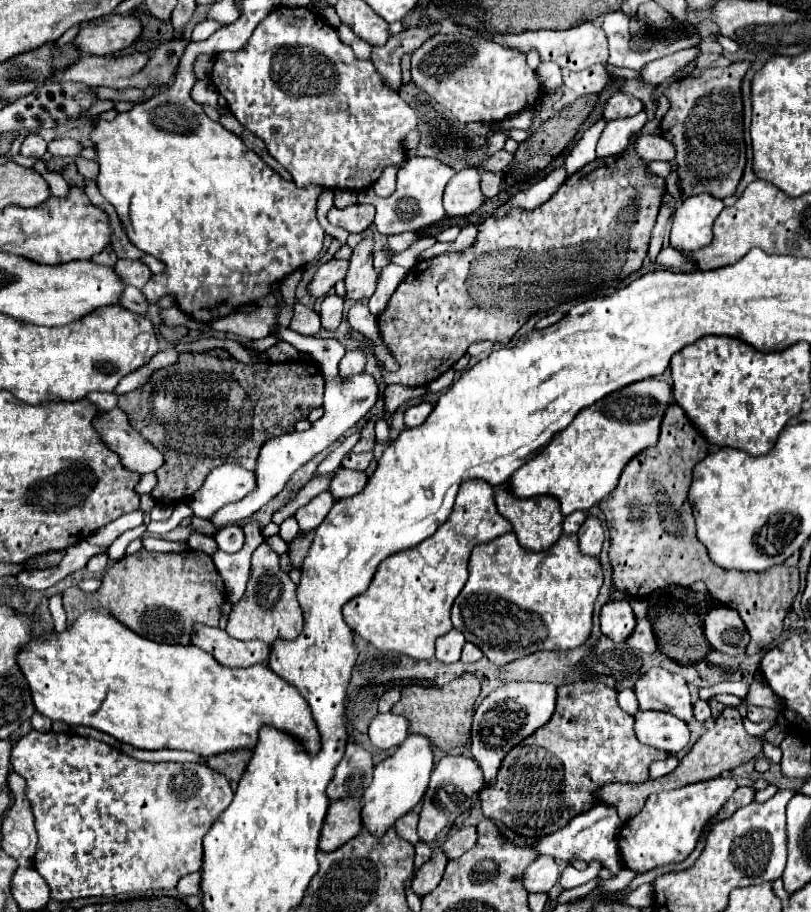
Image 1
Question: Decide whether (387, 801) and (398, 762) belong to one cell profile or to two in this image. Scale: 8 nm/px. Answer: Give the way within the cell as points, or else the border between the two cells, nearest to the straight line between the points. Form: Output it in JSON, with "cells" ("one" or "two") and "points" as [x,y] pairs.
{"cells":"one","points":[[389,799]]}

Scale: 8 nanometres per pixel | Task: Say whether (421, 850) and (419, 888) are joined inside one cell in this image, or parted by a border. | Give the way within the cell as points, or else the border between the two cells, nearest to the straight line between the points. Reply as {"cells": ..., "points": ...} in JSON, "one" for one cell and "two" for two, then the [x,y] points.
{"cells":"two","points":[[415,872],[424,862],[428,862],[432,856],[432,847]]}

